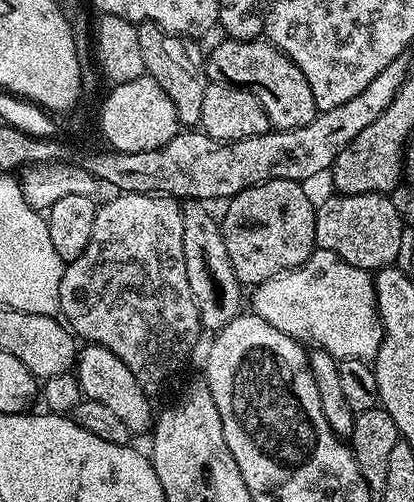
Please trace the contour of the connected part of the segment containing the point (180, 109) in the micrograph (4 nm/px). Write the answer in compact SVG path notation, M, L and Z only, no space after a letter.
M142 22L137 26L139 32L139 52L143 52L145 73L153 78L171 96L171 104L175 104L177 121L182 127L193 128L200 123L203 116L203 92L205 91L206 76L203 65L203 54L196 50L196 45L186 39L168 34L153 22Z

